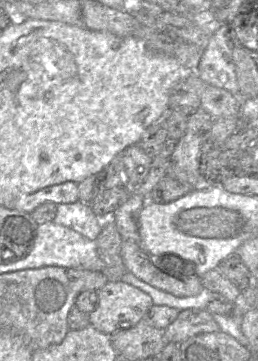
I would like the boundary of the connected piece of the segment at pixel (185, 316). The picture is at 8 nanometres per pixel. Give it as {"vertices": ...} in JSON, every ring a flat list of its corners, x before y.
{"vertices":[[186,309,164,330,165,340,180,344,201,333,217,332,220,328,207,309]]}

